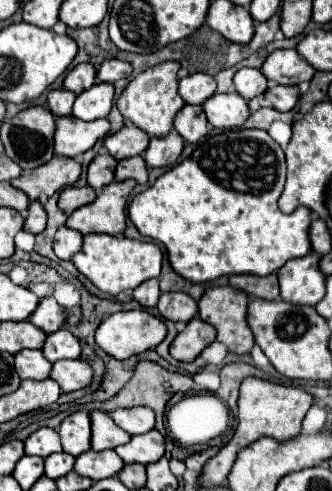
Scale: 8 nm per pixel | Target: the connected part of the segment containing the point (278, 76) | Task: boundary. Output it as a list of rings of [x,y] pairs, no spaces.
[[[275,50],[267,56],[263,74],[267,76],[267,80],[277,84],[299,84],[311,80],[315,68],[307,60],[303,60],[297,50]]]

